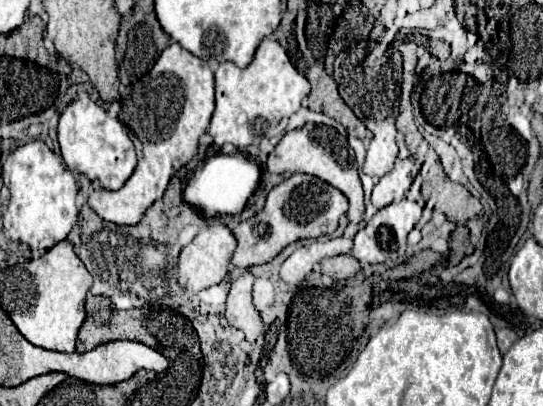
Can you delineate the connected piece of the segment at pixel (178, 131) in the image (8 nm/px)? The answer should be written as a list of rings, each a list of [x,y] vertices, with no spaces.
[[[172,43],[162,51],[148,75],[130,87],[122,87],[120,103],[120,121],[130,131],[138,165],[122,189],[96,189],[88,203],[110,223],[136,225],[144,211],[162,197],[172,175],[196,155],[198,139],[206,133],[214,111],[214,75],[206,61]]]

